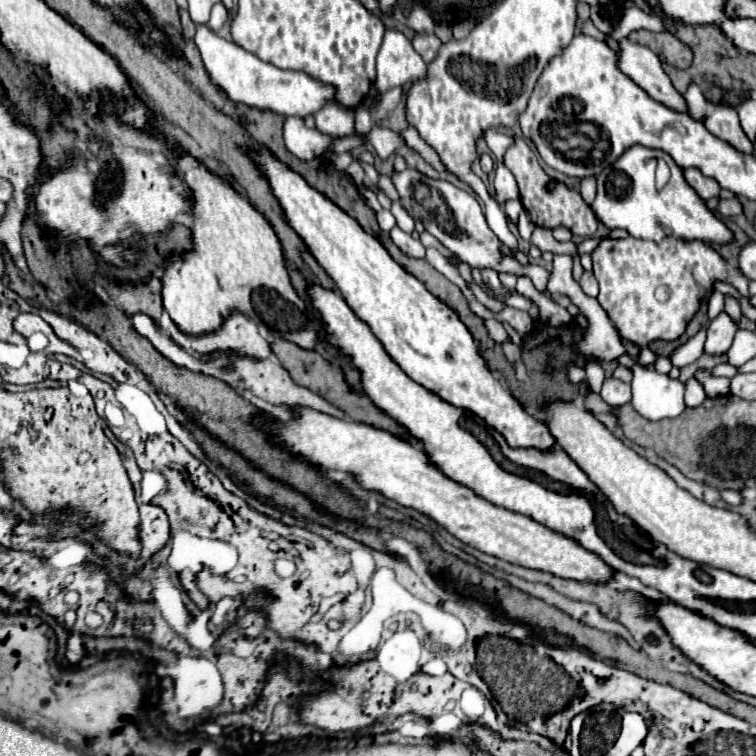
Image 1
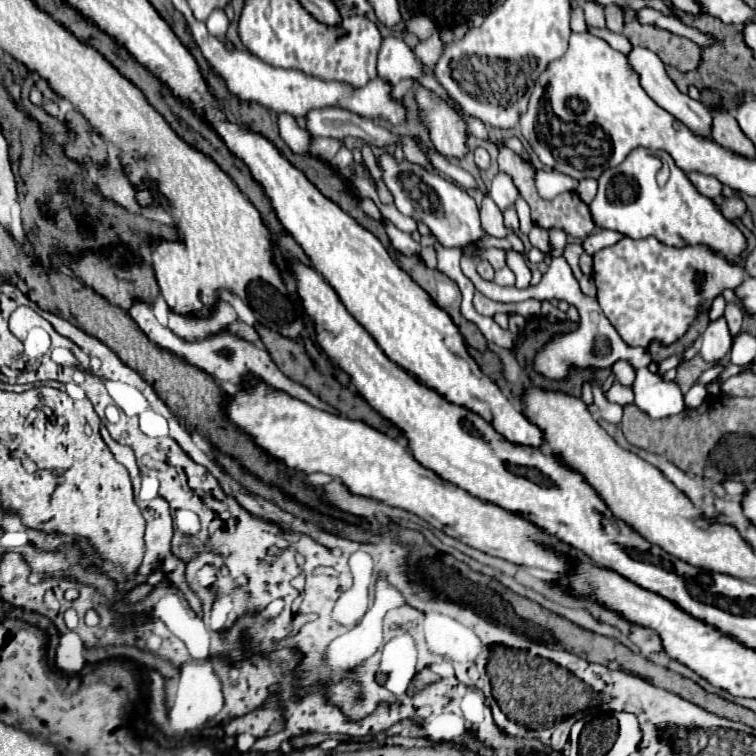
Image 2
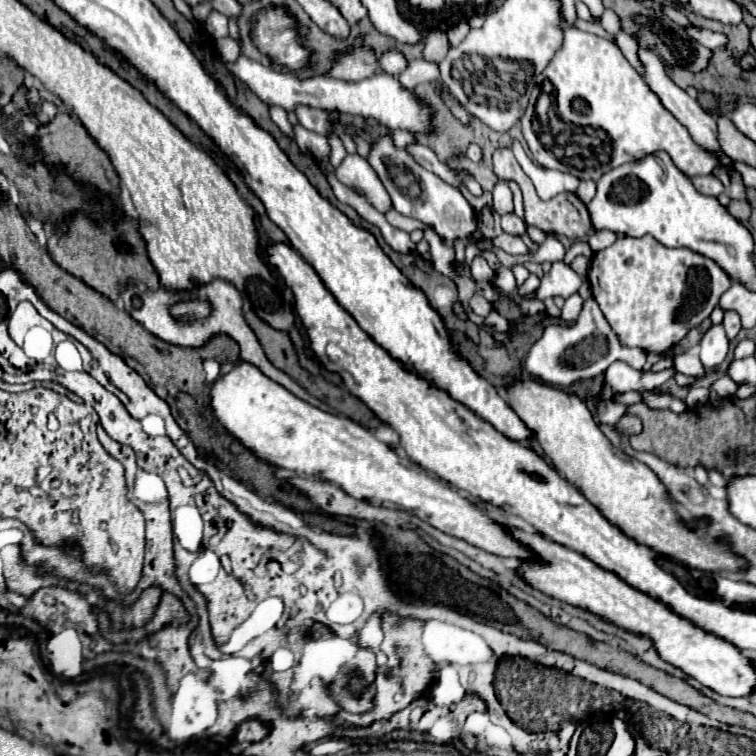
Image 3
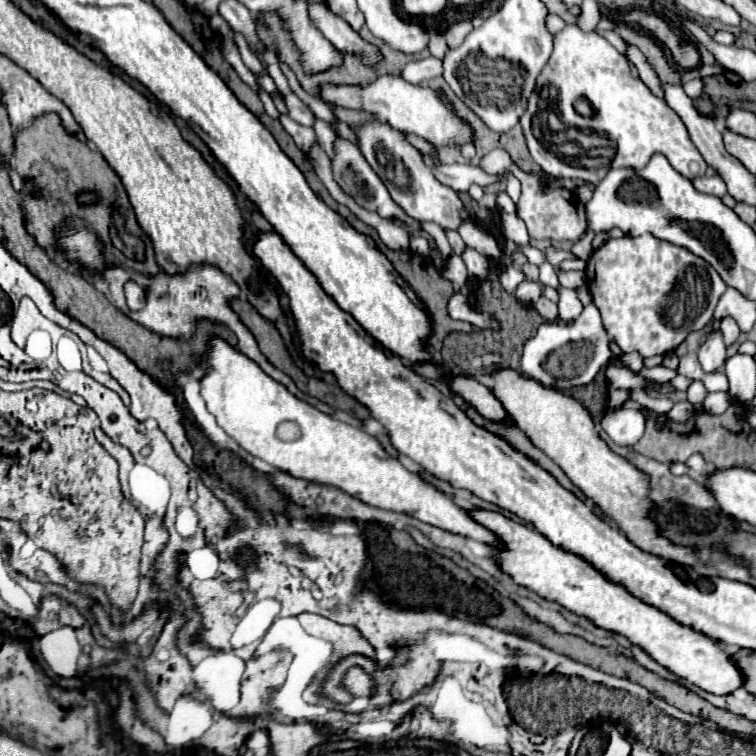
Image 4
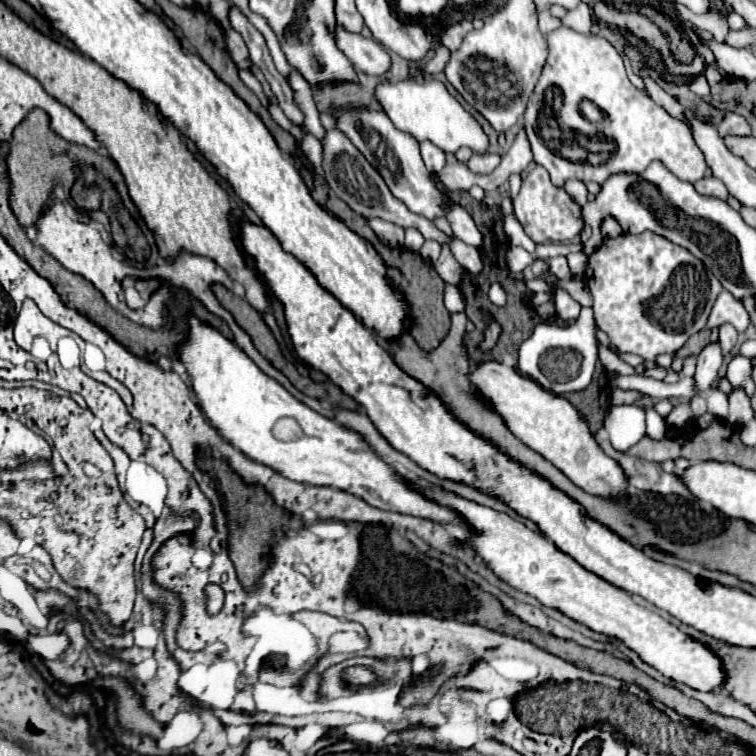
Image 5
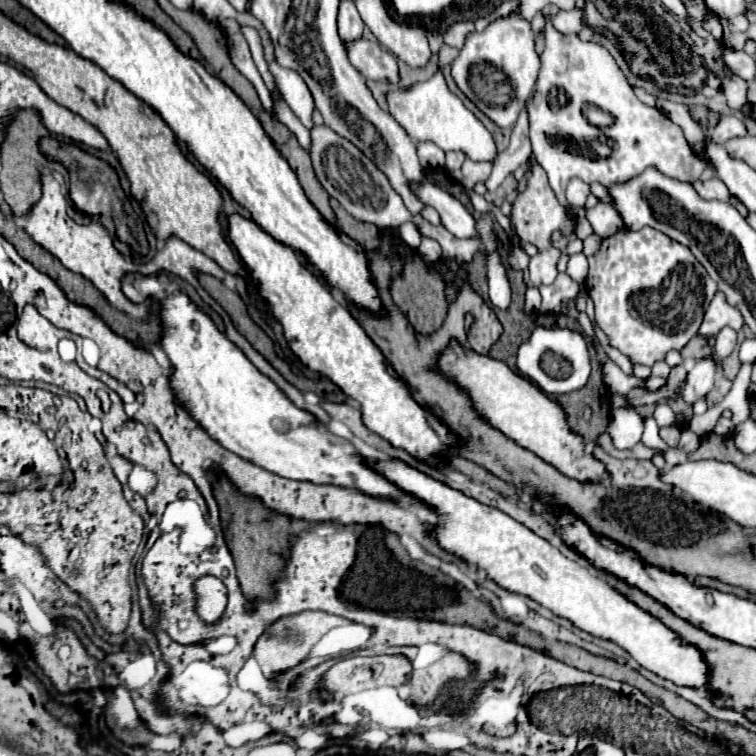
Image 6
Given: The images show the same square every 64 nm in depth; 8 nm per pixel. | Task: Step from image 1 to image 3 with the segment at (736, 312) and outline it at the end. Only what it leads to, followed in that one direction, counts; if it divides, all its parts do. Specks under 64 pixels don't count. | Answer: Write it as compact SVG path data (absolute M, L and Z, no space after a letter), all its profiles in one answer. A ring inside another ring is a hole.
M726 312L726 314L724 314L724 322L722 322L722 326L724 326L724 330L726 330L728 340L734 340L736 334L740 332L740 328L742 328L742 324L740 324L740 316L736 316L736 312Z

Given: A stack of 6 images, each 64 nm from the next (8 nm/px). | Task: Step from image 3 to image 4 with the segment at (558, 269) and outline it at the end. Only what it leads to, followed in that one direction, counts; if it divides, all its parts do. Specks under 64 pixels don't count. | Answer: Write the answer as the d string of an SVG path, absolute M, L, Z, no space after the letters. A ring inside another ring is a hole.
M558 270L558 280L564 288L572 288L572 290L576 290L580 284L586 284L584 272L576 272L576 270L570 270L570 272Z

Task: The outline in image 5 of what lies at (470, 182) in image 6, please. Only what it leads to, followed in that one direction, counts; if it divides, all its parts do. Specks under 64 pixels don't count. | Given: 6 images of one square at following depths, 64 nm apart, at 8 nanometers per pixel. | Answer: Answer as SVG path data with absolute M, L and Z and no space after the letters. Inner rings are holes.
M498 154L472 156L472 158L466 162L468 170L474 172L474 174L490 174L498 164L500 164L500 156L498 156Z

